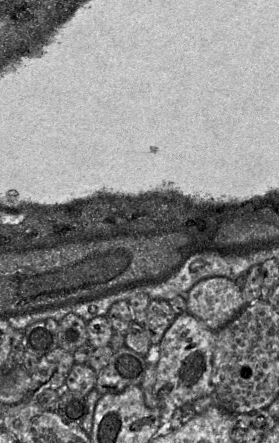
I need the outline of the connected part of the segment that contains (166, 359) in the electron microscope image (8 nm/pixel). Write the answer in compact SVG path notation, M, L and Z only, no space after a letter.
M188 312L176 315L165 331L158 345L159 360L154 384L154 396L160 406L160 423L170 422L176 408L191 404L201 397L213 396L214 333Z

